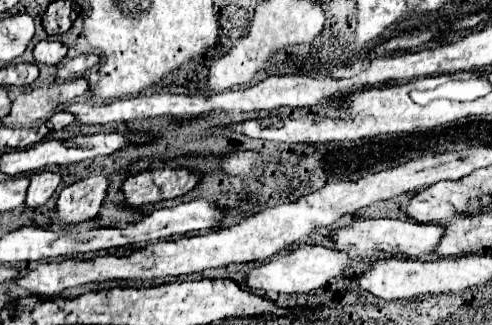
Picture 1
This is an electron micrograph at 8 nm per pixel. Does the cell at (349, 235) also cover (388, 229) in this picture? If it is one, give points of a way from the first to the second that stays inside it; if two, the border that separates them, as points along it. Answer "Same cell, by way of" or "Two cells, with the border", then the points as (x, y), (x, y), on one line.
Same cell, by way of (369, 236)

